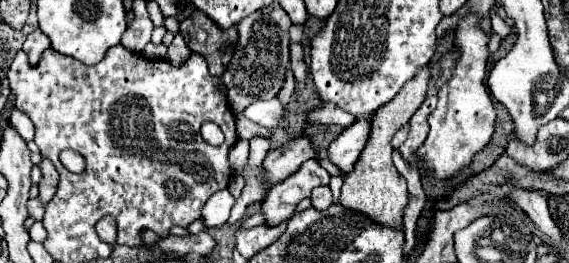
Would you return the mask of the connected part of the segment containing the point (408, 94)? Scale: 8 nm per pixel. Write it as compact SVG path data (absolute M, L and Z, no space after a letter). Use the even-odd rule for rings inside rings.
M433 61L427 63L425 67L421 67L413 79L409 79L401 91L393 97L393 101L381 105L373 117L371 117L371 131L369 131L369 139L365 143L365 149L361 151L353 171L349 175L345 175L345 183L341 187L341 203L349 209L357 209L365 215L369 215L373 221L381 223L381 225L389 225L389 227L403 227L403 207L409 201L409 193L407 193L407 183L405 179L399 175L399 171L393 165L391 153L391 137L393 133L403 127L405 123L409 123L409 119L413 117L413 113L419 109L419 105L425 101L427 89L429 89L429 81L433 77Z

